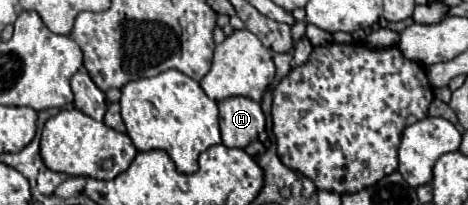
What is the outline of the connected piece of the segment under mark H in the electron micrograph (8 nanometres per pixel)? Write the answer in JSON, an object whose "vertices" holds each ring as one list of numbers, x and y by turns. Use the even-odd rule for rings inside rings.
{"vertices":[[234,96,220,100,218,109,222,144,228,148,246,148,265,131,266,118,259,102]]}

